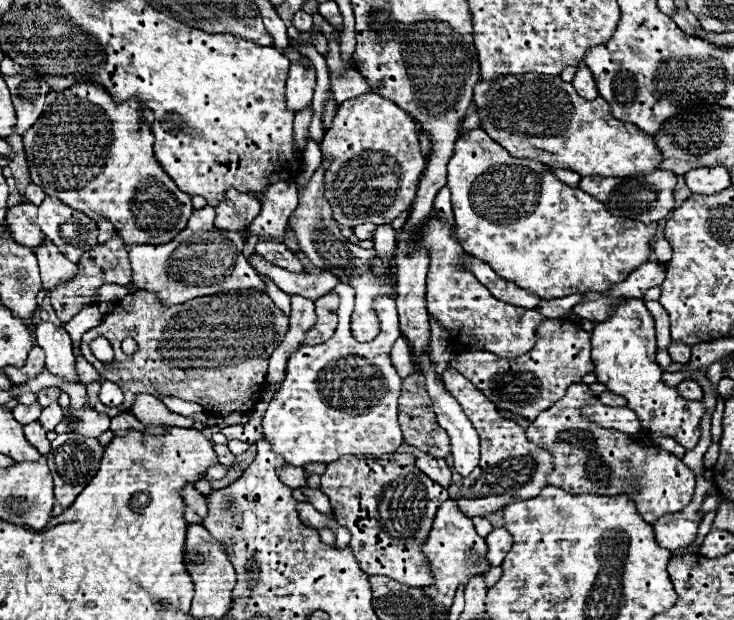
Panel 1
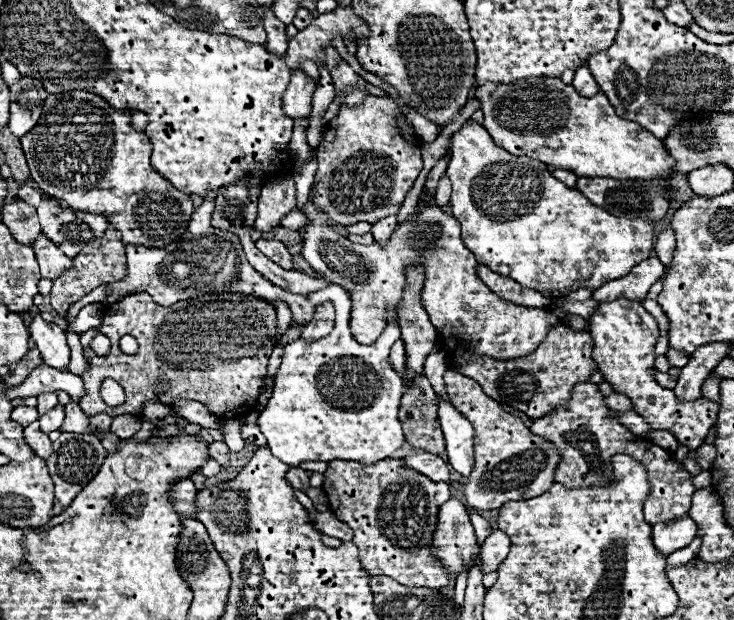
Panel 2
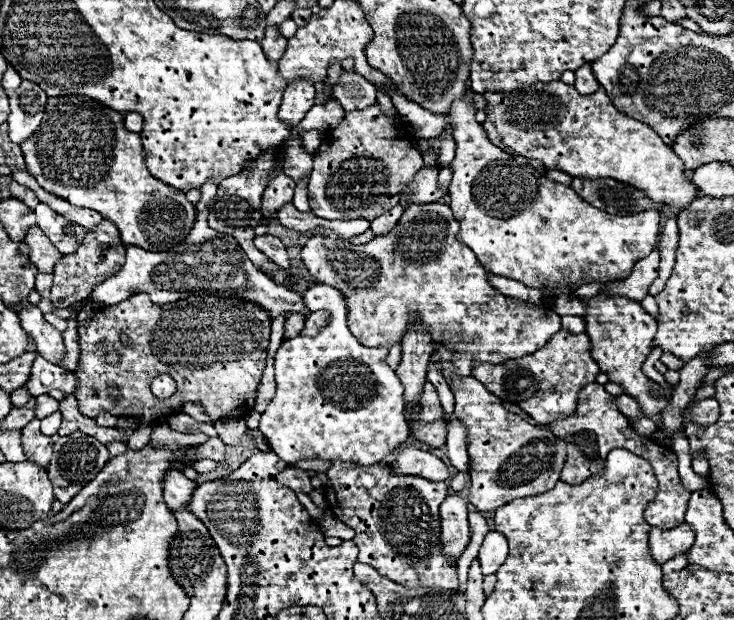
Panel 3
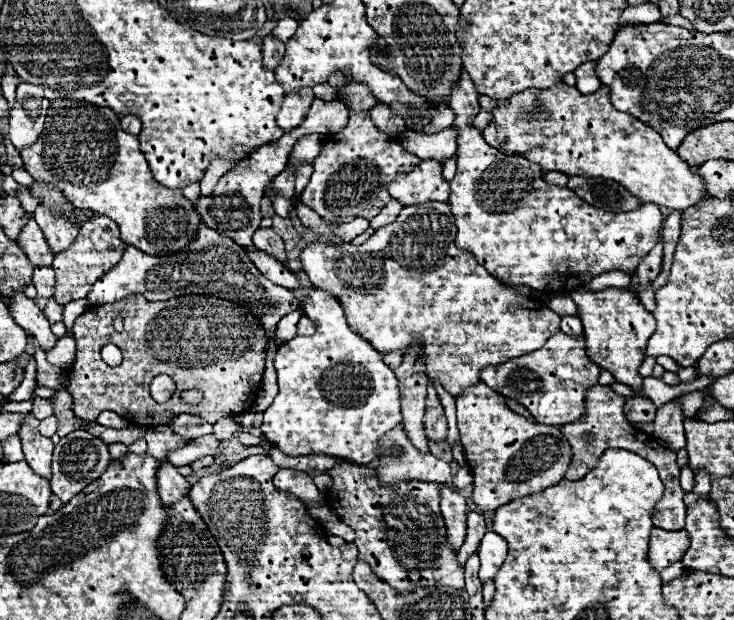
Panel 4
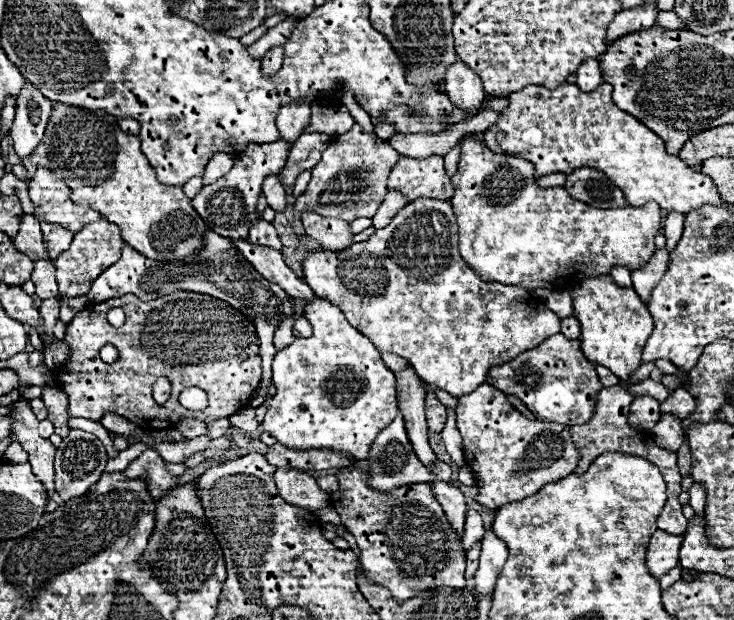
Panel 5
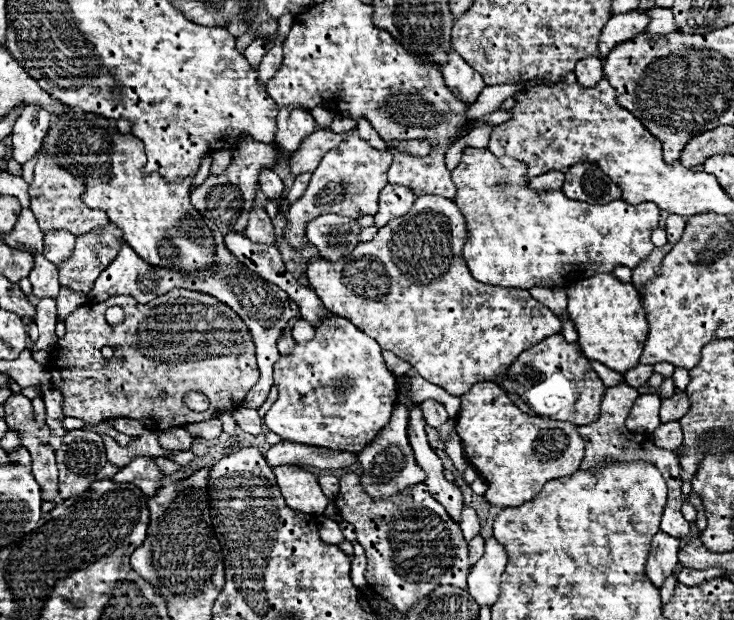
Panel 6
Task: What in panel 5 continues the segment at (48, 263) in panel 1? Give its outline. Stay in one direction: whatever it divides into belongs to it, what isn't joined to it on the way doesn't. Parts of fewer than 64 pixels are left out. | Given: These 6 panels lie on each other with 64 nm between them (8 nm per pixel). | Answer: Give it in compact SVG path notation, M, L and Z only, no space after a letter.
M24 214L22 216L18 234L12 238L12 244L16 246L16 250L24 252L32 260L48 258L46 248L44 248L44 240L42 240L40 222L34 218L34 214Z

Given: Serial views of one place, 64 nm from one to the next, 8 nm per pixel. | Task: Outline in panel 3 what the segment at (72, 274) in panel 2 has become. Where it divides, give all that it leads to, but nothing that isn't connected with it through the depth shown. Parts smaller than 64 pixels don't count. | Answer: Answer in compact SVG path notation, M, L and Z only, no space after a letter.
M102 220L96 228L86 230L82 244L72 254L62 256L54 266L54 284L52 284L52 296L50 296L52 304L56 308L68 308L74 302L88 298L96 284L100 284L110 274L116 274L122 268L124 250L126 250L126 244L120 240L120 232L112 222Z

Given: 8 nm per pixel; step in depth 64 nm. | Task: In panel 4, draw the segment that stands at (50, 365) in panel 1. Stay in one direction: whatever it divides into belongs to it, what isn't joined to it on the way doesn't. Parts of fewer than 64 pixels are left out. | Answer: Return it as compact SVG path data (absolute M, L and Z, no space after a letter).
M12 292L12 296L4 298L4 302L8 306L8 312L12 312L16 324L38 338L42 350L50 350L56 344L58 338L52 334L50 322L46 320L44 312L34 304L34 300L24 296L24 292Z

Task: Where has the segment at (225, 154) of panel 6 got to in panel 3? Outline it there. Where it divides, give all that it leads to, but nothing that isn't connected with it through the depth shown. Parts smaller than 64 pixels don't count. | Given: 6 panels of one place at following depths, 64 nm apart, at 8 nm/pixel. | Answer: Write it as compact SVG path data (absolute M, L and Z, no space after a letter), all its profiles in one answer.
M210 180L200 188L202 200L196 204L196 222L186 240L178 246L174 246L170 252L148 252L138 246L126 248L126 262L124 268L118 270L118 274L112 274L92 290L92 302L98 306L112 306L116 302L122 302L124 298L130 298L130 294L144 292L150 296L154 304L164 302L176 302L180 298L196 296L196 294L224 294L234 298L244 298L248 302L256 302L268 310L270 320L274 320L282 312L300 312L290 314L284 322L284 338L292 338L300 334L304 326L304 316L308 316L308 308L302 302L300 294L292 294L292 290L272 282L264 272L256 270L256 266L248 264L248 256L238 246L238 242L228 236L212 230L206 222L208 214L208 200L216 196L216 184Z

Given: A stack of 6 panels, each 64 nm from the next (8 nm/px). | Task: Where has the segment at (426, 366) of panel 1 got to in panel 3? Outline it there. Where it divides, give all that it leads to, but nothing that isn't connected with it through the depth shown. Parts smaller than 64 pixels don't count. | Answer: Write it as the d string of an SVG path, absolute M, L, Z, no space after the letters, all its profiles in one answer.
M452 418L452 422L448 420L448 438L446 438L446 446L448 446L448 456L454 468L458 468L460 472L468 472L468 450L466 450L466 430L462 426L460 420Z

